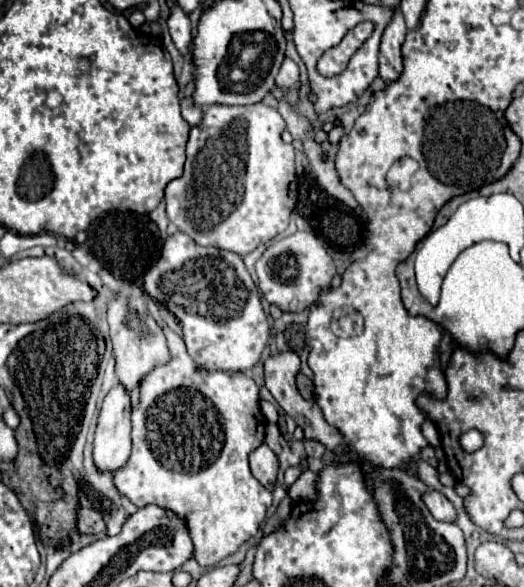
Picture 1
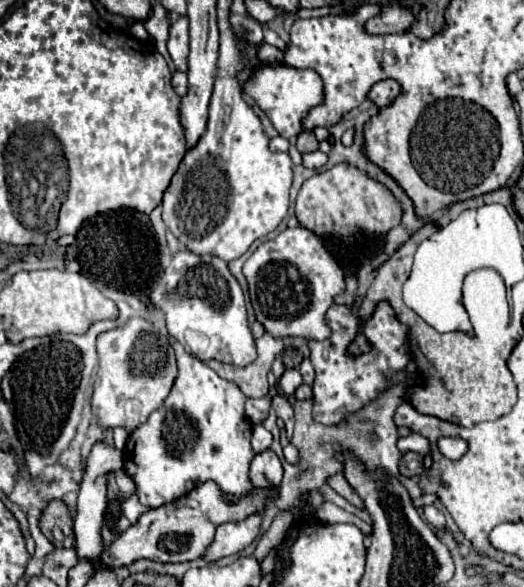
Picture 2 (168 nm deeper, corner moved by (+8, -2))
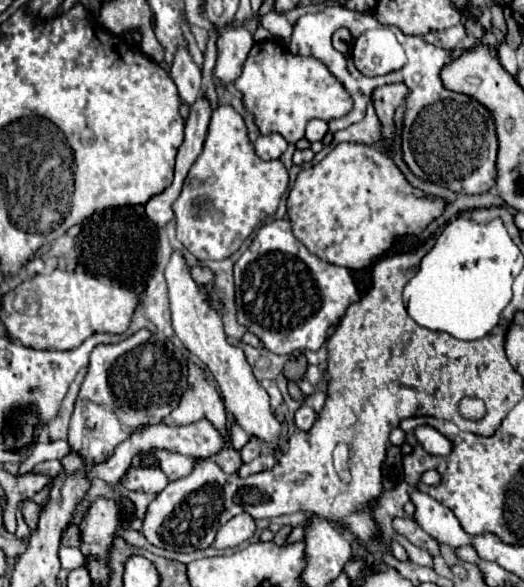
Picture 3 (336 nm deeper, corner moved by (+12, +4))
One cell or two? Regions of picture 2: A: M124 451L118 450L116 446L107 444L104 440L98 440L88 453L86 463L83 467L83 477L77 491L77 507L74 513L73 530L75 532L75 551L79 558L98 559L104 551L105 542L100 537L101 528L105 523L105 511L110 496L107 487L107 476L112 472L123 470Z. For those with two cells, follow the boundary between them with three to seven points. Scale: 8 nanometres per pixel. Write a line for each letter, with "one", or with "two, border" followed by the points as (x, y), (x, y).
A: one

